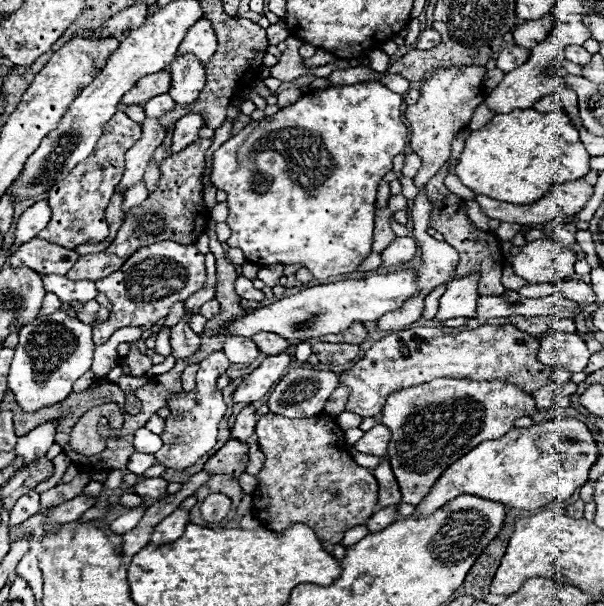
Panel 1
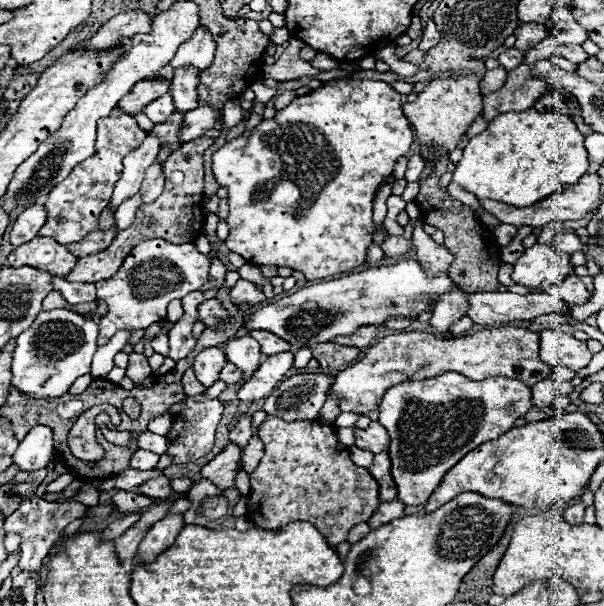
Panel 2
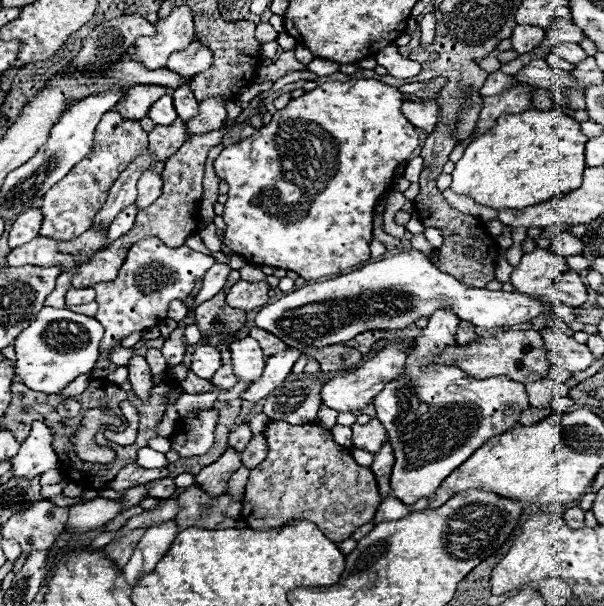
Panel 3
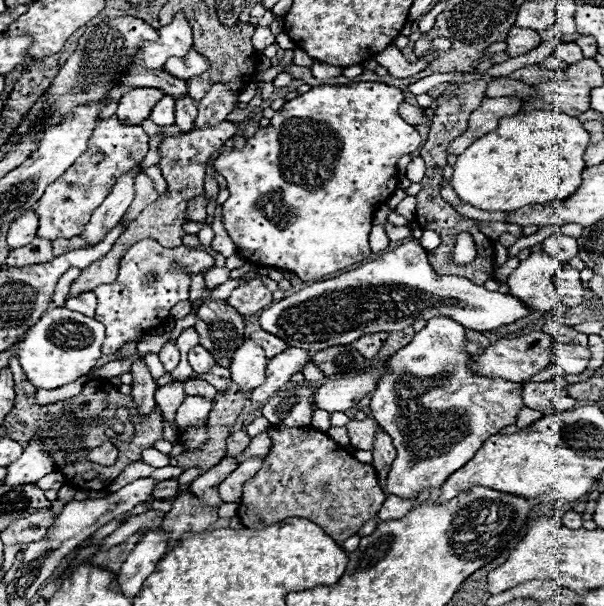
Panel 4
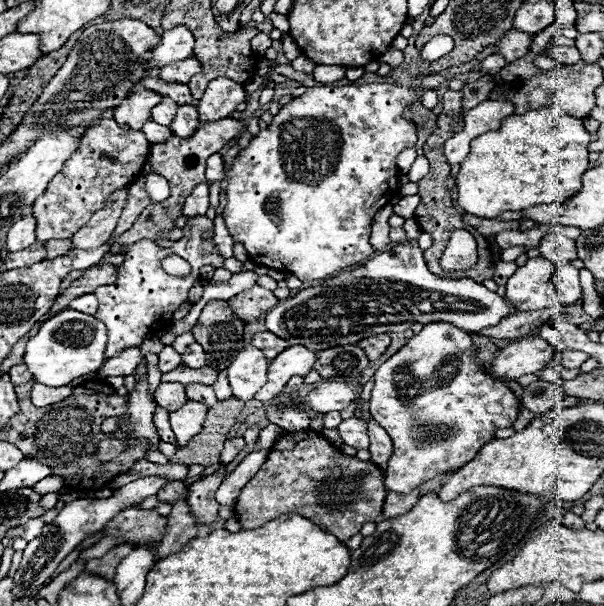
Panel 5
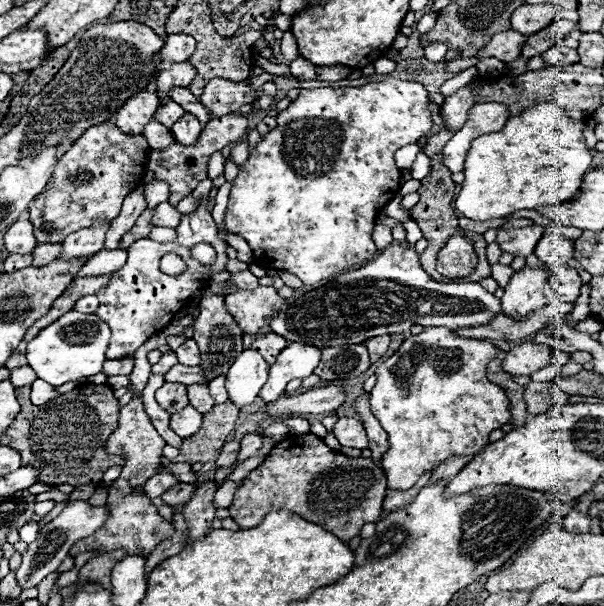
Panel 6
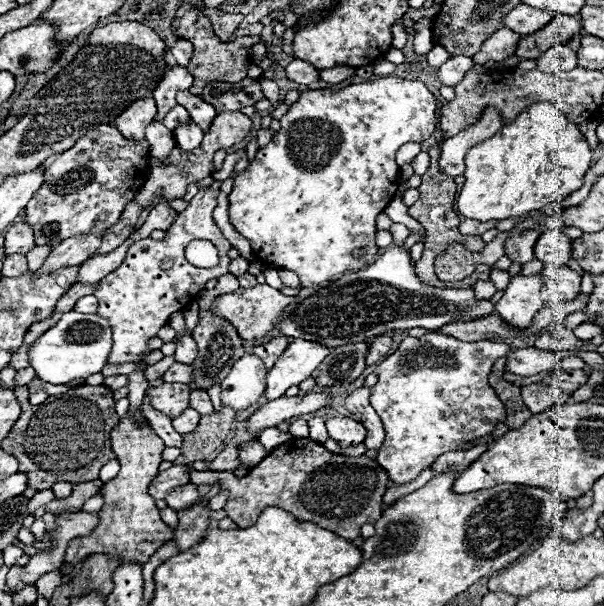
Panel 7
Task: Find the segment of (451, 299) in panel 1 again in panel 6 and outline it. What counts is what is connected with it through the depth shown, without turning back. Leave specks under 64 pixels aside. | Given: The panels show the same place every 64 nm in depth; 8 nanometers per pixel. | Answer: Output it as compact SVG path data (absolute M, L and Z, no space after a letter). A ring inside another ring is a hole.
M436 326L406 338L398 352L378 366L370 408L388 432L390 448L380 460L388 488L408 490L444 460L478 454L494 430L510 424L512 414L506 392L486 380L486 364L494 352L496 346L490 342L468 340L450 328ZM428 354L440 358L428 358Z

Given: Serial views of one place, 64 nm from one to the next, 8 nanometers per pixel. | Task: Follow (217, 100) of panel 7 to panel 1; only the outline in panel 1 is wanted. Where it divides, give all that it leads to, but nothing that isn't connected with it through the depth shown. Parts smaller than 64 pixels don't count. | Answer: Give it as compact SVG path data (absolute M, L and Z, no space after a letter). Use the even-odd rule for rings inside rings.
M186 114L182 116L176 126L174 126L174 134L172 134L172 146L170 146L170 156L178 154L180 150L184 150L188 144L198 140L198 130L204 126L204 120L200 114Z

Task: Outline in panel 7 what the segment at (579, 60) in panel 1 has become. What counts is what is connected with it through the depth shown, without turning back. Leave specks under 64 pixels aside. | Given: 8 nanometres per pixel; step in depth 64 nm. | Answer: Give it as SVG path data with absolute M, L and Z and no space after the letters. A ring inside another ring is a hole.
M558 44L549 48L538 58L538 68L544 72L566 72L578 66L576 52L570 50L566 44Z

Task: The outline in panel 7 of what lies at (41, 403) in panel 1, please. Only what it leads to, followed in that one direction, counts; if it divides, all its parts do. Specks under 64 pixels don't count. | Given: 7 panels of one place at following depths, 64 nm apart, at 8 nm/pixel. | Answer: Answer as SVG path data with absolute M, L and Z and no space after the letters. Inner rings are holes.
M66 312L56 326L44 332L34 344L30 344L28 358L36 376L48 384L68 384L76 378L88 378L102 372L112 348L112 328L108 320L94 316L82 316L80 312Z

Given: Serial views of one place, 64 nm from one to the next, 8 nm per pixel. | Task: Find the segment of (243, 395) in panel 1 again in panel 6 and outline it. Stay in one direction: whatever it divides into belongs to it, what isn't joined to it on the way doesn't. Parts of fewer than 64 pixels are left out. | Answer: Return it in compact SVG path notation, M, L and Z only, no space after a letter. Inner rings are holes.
M288 344L284 352L276 358L276 362L270 366L268 382L260 390L260 398L264 402L274 402L278 396L284 394L284 388L294 378L308 378L314 368L320 362L320 350L308 344Z

